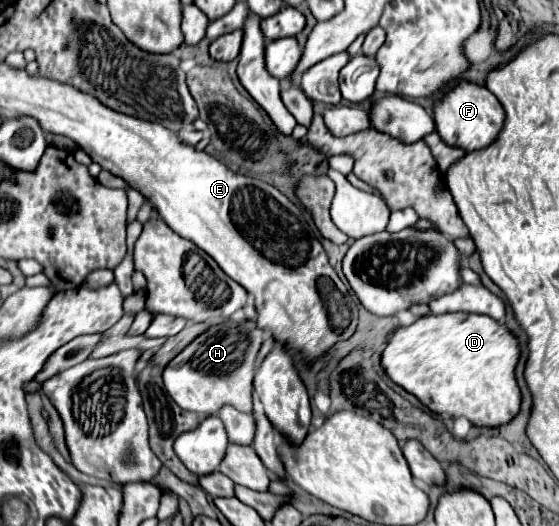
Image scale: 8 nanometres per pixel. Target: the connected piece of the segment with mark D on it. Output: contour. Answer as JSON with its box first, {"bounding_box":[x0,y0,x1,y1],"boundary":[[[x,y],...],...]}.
{"bounding_box":[382,314,520,426],"boundary":[[[426,314],[410,326],[396,328],[382,352],[384,372],[404,390],[414,394],[424,406],[436,414],[448,414],[452,418],[464,416],[476,426],[500,426],[510,422],[520,410],[520,390],[514,378],[514,366],[520,356],[516,336],[500,322],[482,314]]]}

